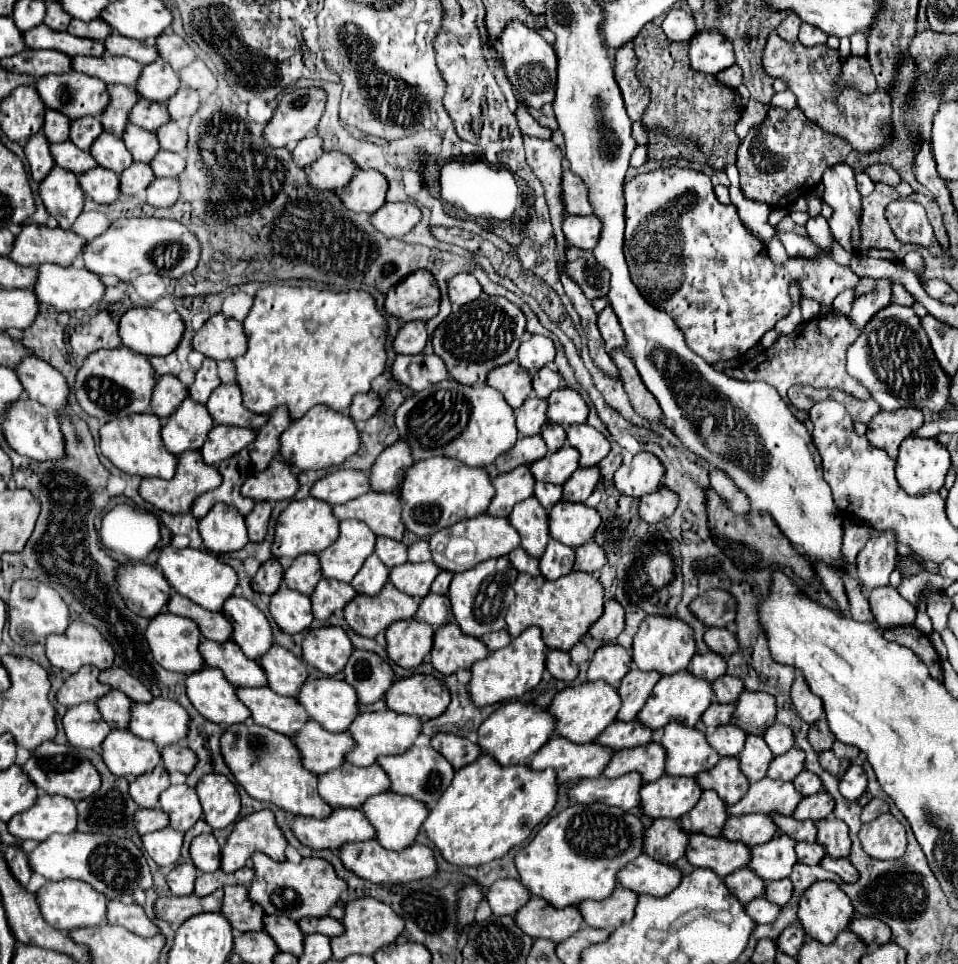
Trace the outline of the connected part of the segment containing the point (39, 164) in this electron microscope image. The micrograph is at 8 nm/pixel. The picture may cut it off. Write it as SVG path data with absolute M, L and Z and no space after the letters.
M39 131L37 135L33 135L23 149L25 149L25 157L29 161L31 177L39 183L41 179L47 177L47 173L55 165L53 157L51 157L51 151L49 151L49 143L47 143L43 131Z

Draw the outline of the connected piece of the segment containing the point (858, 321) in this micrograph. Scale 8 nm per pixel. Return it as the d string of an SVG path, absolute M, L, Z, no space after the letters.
M879 279L875 293L861 295L853 303L853 309L851 309L849 317L851 317L851 323L857 329L863 329L881 309L885 309L889 305L889 287L891 287L889 279Z

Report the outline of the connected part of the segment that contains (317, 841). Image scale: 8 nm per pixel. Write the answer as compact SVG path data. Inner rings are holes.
M347 807L333 809L333 815L329 815L329 819L293 817L291 831L303 845L331 851L349 841L369 841L375 837L375 829L365 819L363 811Z

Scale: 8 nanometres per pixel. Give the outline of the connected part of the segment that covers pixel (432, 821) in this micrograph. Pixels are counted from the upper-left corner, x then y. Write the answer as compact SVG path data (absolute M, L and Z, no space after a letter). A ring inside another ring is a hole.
M479 755L479 759L463 769L459 769L447 787L447 791L437 801L435 809L429 811L423 821L423 831L441 851L447 863L459 867L477 867L493 859L503 857L511 847L523 843L531 831L551 813L557 801L557 777L555 771L531 771L529 767L501 767L489 755Z

